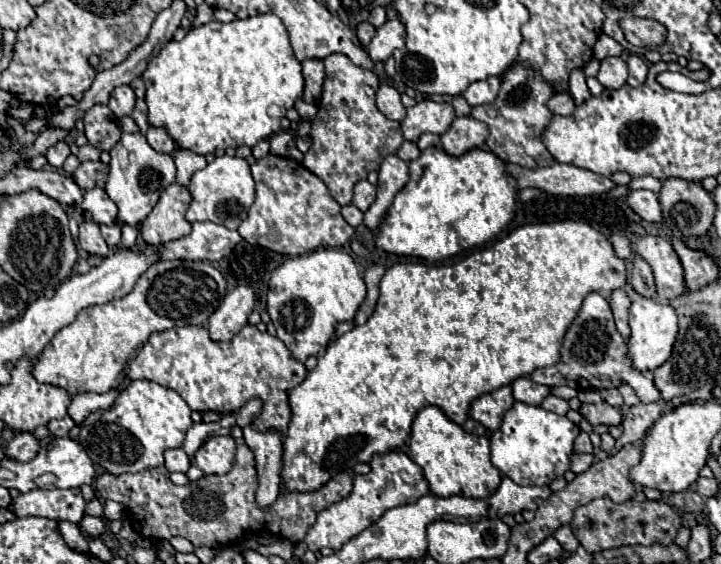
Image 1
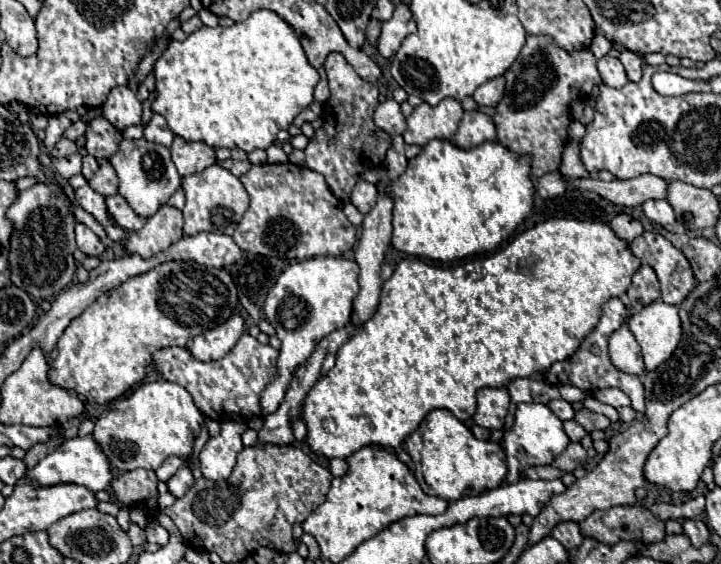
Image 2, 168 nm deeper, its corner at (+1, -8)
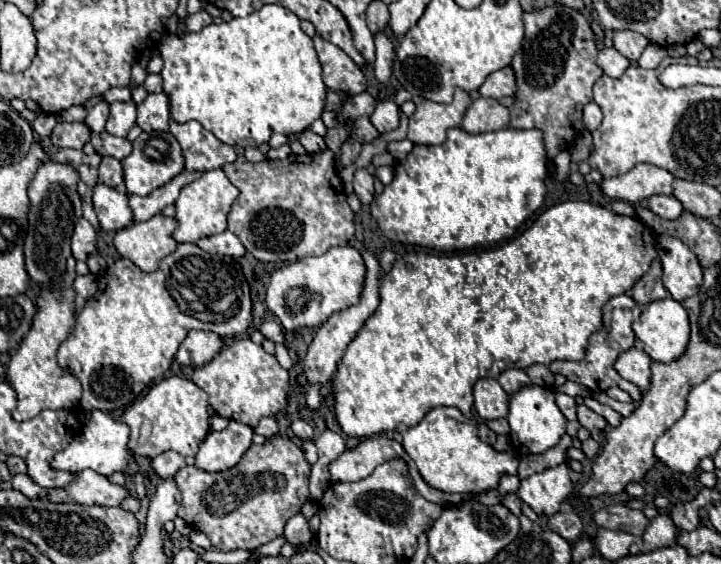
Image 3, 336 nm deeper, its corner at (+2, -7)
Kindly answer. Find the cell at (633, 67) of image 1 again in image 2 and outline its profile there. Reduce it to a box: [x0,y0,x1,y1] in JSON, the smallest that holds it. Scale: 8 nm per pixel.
[619,50,643,82]

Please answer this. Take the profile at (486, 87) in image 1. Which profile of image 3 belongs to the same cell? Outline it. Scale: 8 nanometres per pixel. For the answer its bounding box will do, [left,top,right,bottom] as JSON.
[480,67,516,99]

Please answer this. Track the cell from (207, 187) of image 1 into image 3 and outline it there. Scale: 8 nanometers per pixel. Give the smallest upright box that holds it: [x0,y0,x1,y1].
[172,169,238,243]

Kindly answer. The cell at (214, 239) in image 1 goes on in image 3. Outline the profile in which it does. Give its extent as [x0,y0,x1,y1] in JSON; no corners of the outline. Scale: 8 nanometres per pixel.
[198,231,246,257]

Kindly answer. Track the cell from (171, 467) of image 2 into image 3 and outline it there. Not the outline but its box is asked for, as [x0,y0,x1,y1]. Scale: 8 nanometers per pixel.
[152,451,186,479]

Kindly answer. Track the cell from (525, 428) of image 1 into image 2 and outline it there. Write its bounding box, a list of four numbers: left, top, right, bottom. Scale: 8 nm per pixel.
[501,404,569,484]

